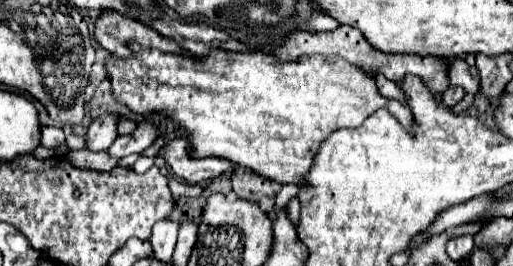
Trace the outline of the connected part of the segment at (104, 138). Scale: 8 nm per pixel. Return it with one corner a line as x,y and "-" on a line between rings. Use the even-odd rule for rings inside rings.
104,113
102,117
92,121
92,125
88,127
88,133
86,133
90,151
106,151
114,143
114,139
118,137
118,131
116,131
118,119
120,119
120,115
116,115
116,113

